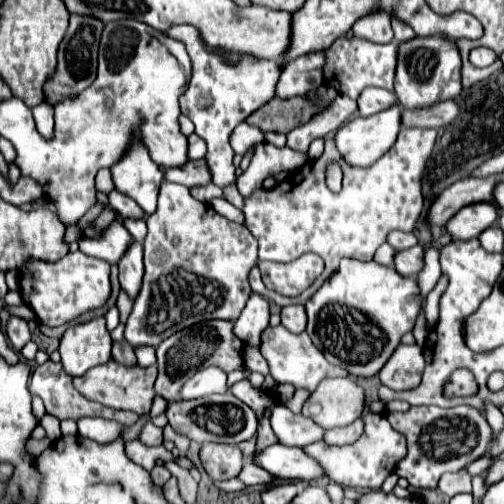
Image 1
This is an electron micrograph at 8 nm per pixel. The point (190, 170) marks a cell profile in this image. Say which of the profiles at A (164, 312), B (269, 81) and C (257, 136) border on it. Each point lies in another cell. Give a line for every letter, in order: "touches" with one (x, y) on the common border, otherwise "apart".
A: touches (177, 183)
B: touches (209, 169)
C: apart

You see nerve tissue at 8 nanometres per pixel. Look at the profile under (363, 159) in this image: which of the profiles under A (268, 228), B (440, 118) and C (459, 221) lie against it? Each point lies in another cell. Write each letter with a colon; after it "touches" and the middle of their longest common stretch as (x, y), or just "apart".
A: touches (362, 166)
B: touches (400, 118)
C: apart

